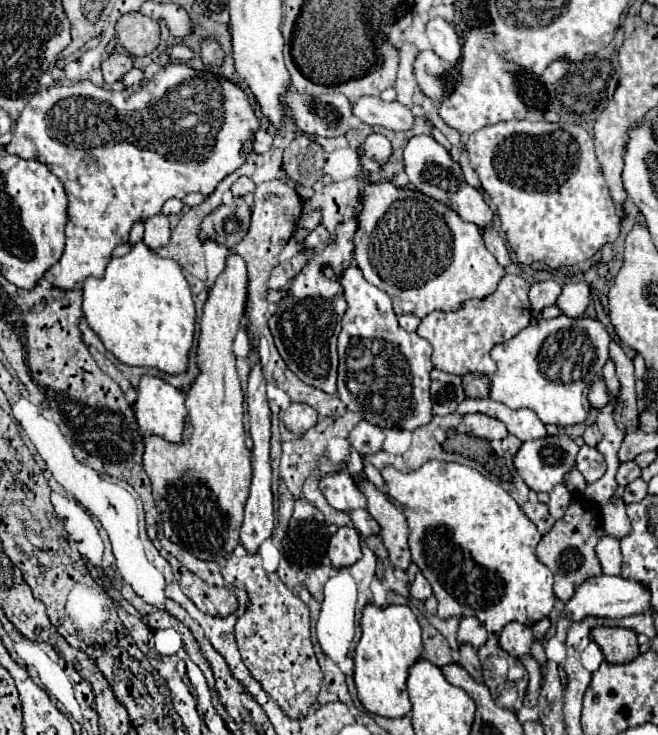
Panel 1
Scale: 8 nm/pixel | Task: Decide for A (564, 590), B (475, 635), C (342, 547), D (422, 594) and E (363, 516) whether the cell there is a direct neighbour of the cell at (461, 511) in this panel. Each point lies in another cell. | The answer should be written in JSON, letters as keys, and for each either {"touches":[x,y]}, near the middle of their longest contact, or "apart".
{"A":{"touches":[546,566]},"B":{"touches":[479,620]},"C":"apart","D":{"touches":[427,580]},"E":"apart"}

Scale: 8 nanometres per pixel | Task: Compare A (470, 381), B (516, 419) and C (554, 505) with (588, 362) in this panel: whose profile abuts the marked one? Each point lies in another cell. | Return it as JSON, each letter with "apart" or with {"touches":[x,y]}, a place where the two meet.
{"A":{"touches":[489,386]},"B":{"touches":[518,408]},"C":"apart"}

